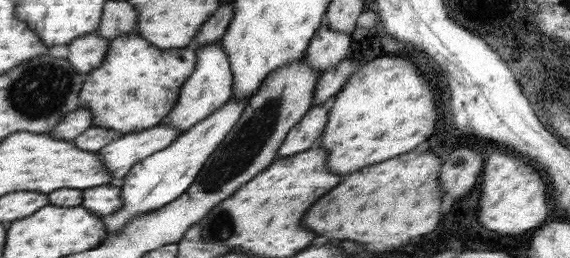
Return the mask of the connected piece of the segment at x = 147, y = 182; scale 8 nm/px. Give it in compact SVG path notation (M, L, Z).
M247 99L229 100L212 115L206 116L205 120L197 122L189 130L179 134L171 146L135 164L132 168L133 172L129 176L125 176L123 184L120 184L123 208L117 214L111 214L105 218L105 224L109 224L109 234L117 232L134 216L157 211L180 199L180 196L184 195L197 179L205 161L209 160L217 147L225 141L225 137L231 132L231 129L238 124L247 103Z

